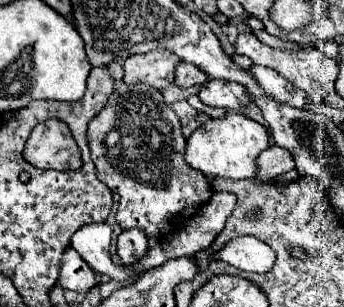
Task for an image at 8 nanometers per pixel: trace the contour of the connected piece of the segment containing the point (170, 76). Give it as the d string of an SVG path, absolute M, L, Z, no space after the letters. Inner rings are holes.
M156 48L154 52L148 54L130 56L124 62L122 82L128 86L142 82L156 90L164 90L174 80L174 70L178 62L180 62L178 56L166 52L164 48Z

